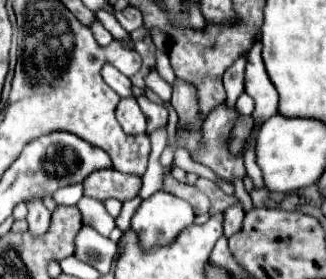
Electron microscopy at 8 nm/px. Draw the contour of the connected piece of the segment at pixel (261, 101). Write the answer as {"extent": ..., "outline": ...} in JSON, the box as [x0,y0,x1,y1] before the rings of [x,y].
{"extent":[246,41,278,125],"outline":[[[258,41],[248,51],[248,65],[246,65],[246,93],[256,103],[256,109],[252,113],[252,119],[256,125],[264,125],[270,117],[278,113],[278,93],[264,71],[260,49],[262,49],[262,43]]]}

